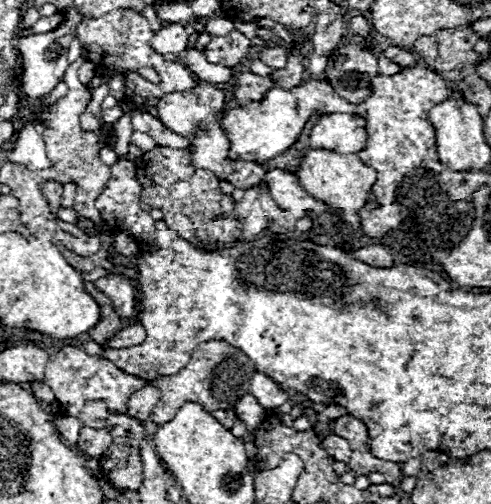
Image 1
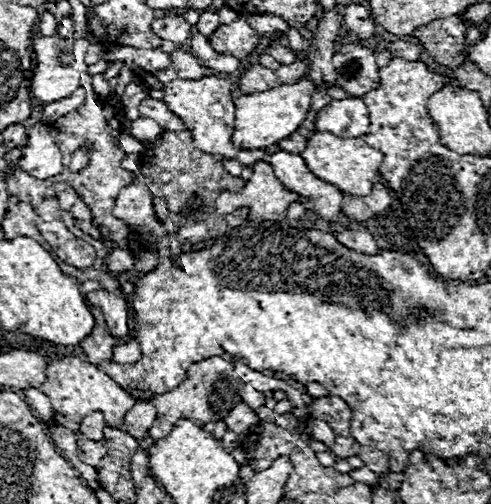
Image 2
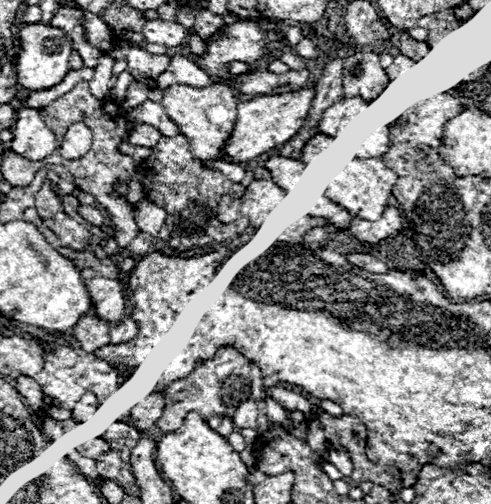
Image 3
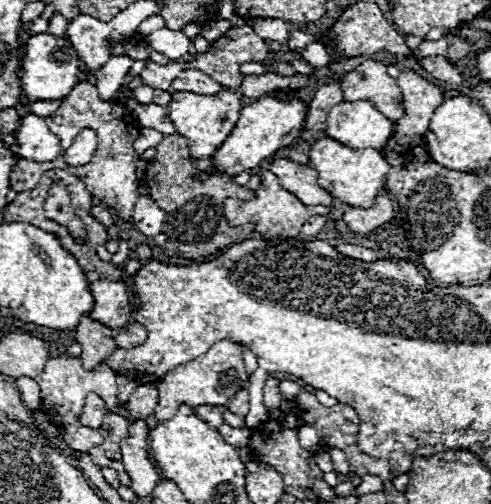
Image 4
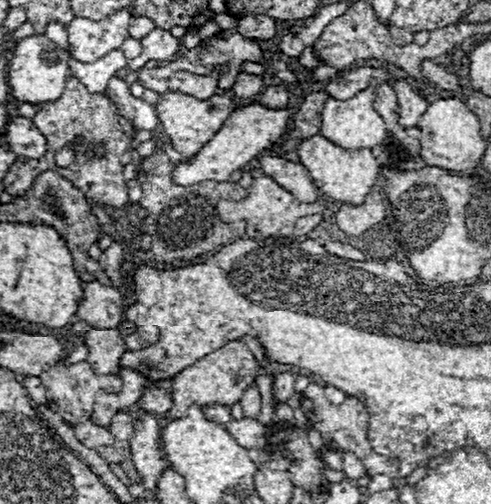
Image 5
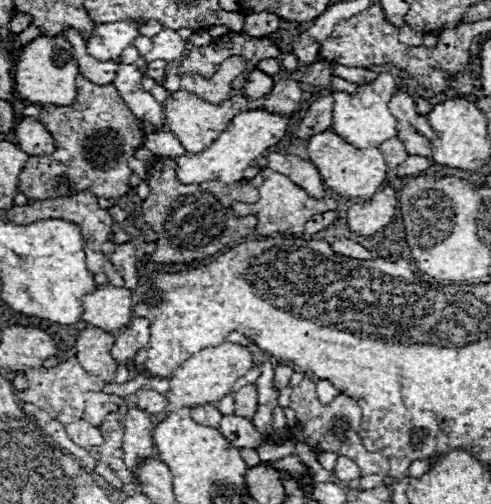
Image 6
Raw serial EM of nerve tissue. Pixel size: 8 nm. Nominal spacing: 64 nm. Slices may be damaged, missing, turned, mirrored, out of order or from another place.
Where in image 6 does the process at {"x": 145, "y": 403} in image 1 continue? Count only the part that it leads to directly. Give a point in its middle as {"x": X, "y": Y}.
{"x": 151, "y": 402}

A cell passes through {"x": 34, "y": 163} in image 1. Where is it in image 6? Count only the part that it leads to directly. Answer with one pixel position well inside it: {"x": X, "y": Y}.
{"x": 34, "y": 140}

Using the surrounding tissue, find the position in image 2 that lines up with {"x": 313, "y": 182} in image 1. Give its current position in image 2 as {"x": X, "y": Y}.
{"x": 317, "y": 165}

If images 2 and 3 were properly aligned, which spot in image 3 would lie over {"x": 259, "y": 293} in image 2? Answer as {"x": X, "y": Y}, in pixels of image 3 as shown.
{"x": 270, "y": 305}

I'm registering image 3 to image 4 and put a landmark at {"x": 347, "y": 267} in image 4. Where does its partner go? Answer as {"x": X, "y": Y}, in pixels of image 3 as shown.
{"x": 354, "y": 274}

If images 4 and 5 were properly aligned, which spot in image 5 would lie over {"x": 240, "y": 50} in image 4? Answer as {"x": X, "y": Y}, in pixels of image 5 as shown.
{"x": 231, "y": 50}

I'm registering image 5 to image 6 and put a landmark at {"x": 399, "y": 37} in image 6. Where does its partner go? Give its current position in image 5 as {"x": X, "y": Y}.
{"x": 390, "y": 37}

